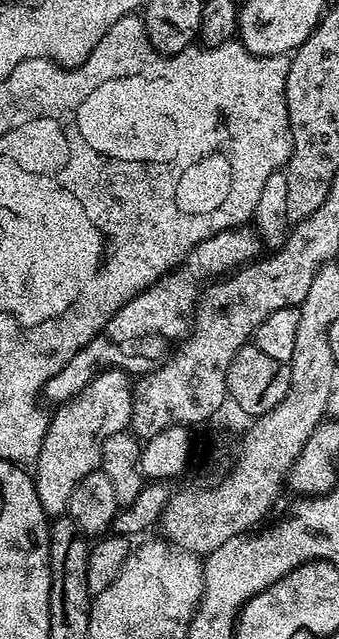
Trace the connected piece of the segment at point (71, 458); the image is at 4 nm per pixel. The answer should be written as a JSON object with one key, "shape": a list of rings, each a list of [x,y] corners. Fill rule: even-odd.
{"shape":[[[112,369],[102,371],[81,393],[77,393],[68,403],[58,404],[50,416],[45,441],[41,453],[33,461],[33,478],[41,509],[49,517],[67,515],[69,497],[73,489],[89,473],[100,470],[103,462],[103,446],[113,433],[121,433],[131,426],[133,397],[132,376],[126,371]]]}

